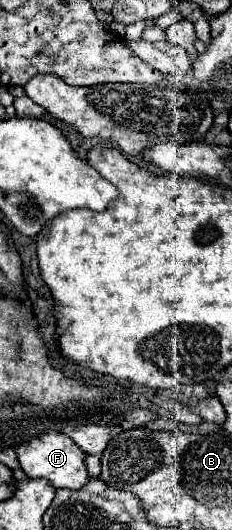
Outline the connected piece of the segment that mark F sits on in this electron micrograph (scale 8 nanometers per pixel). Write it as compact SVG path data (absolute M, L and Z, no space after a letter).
M47 432L39 438L33 438L21 446L17 446L17 458L21 462L21 468L29 478L45 478L57 488L83 488L89 482L87 468L85 468L85 452L75 446L75 442L69 436L63 436L63 432Z

